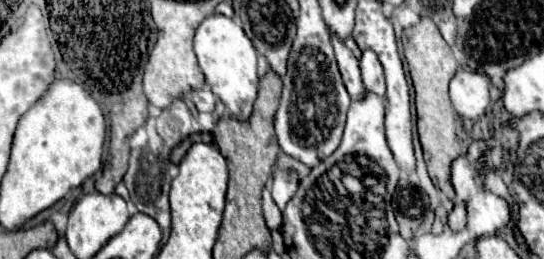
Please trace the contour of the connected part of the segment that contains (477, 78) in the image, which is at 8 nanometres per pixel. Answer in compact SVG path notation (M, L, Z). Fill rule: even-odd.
M469 67L458 70L449 85L451 103L465 119L477 119L485 115L489 105L489 79L487 75Z

